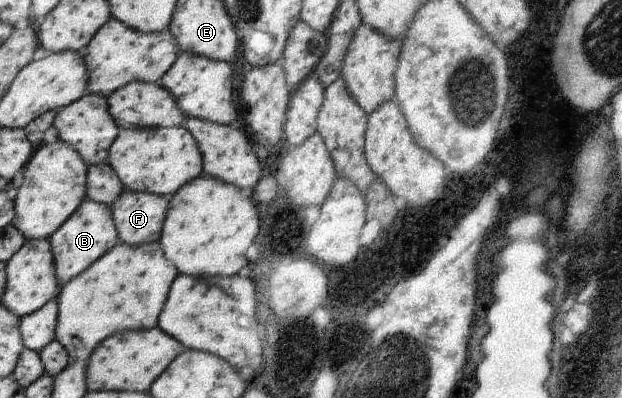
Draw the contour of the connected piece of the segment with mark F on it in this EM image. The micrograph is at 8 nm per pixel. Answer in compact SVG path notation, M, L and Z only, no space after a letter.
M125 189L112 205L121 242L138 246L159 242L170 209L170 197Z

